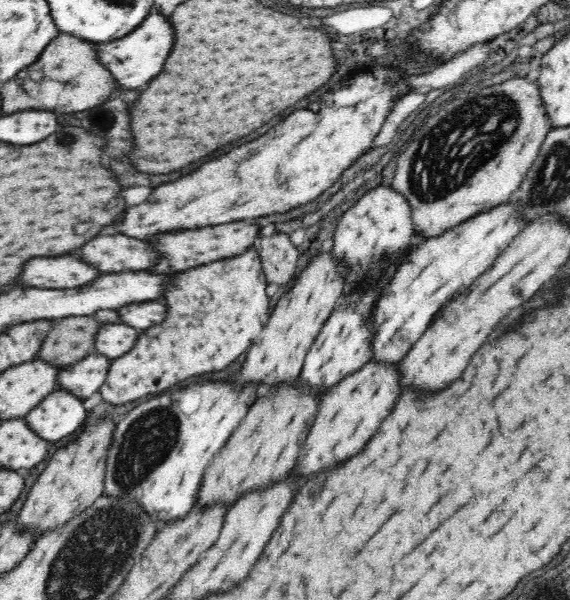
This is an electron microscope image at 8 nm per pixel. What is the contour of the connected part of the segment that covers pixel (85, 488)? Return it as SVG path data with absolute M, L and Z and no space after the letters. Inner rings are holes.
M104 417L94 425L88 425L72 443L58 449L50 457L48 465L44 467L44 471L28 491L28 497L18 517L18 527L24 532L30 532L34 542L45 531L58 529L75 515L81 514L86 507L90 507L90 503L94 503L94 499L104 494L106 457L108 457L114 429L116 429L116 421Z

